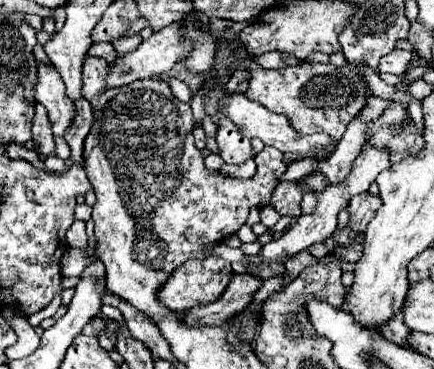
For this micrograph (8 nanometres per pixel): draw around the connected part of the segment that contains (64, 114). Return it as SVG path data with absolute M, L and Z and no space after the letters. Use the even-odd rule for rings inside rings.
M37 63L37 67L39 73L37 73L37 87L35 87L35 101L45 105L49 113L53 137L63 137L63 131L71 127L71 119L75 119L75 107L71 105L71 99L67 99L65 95L65 85L59 73L51 65Z

